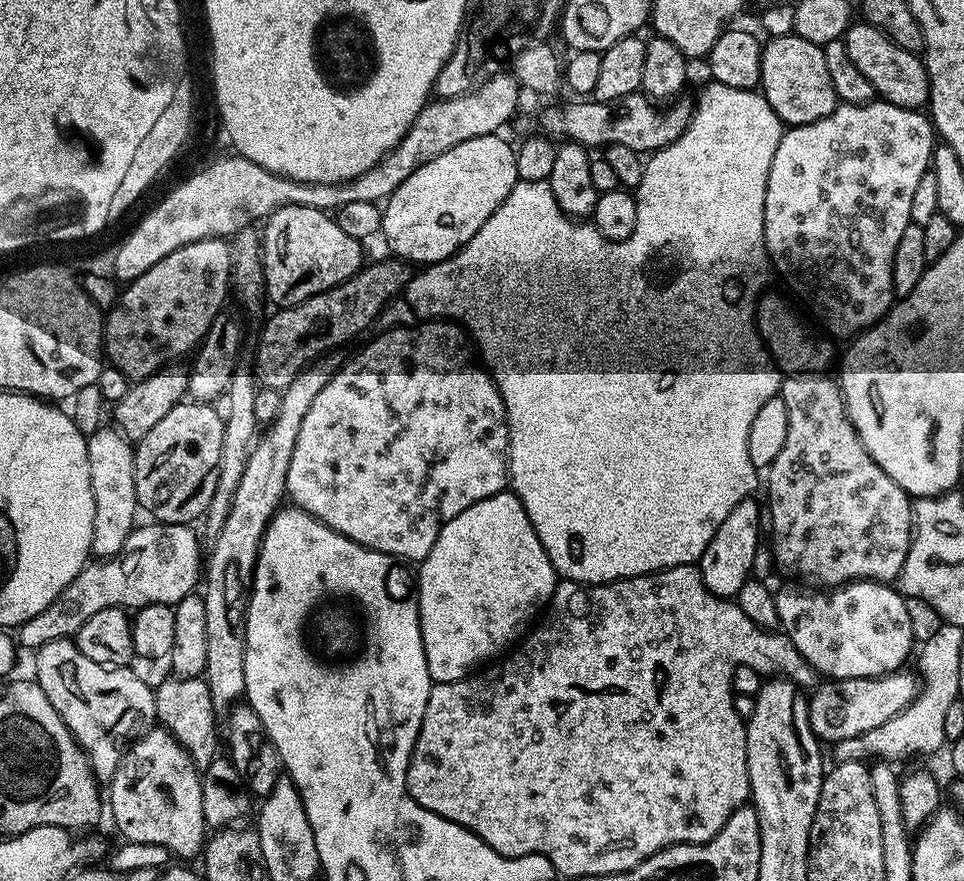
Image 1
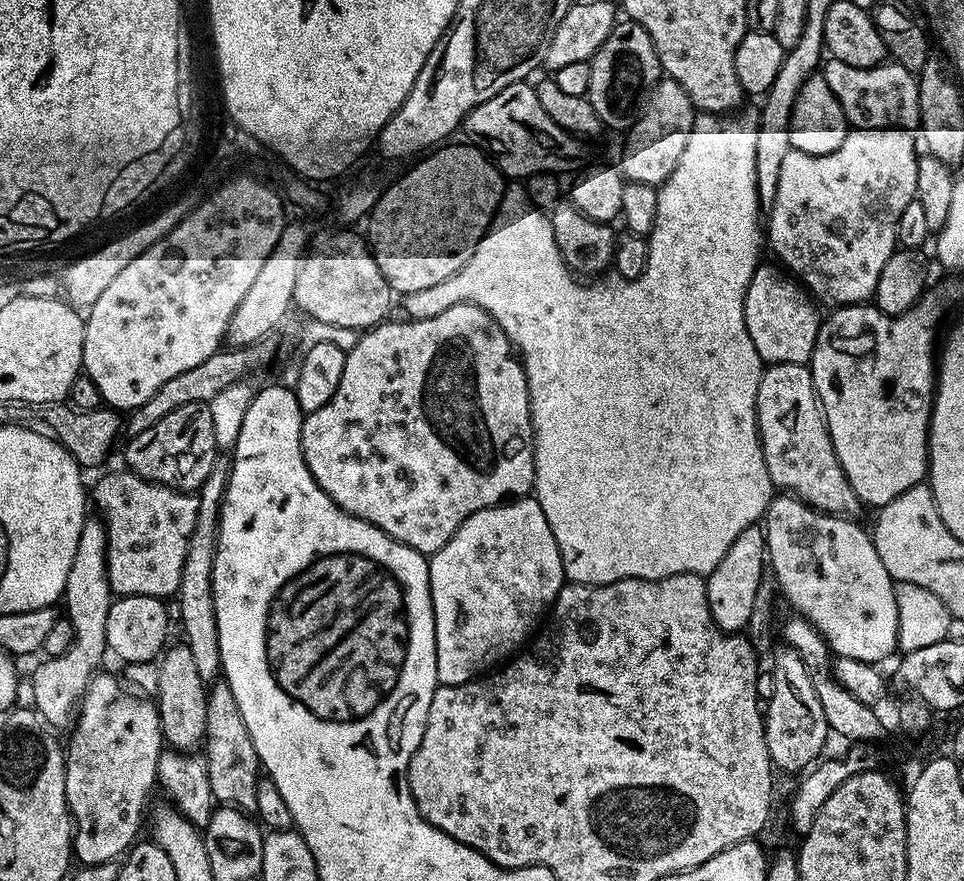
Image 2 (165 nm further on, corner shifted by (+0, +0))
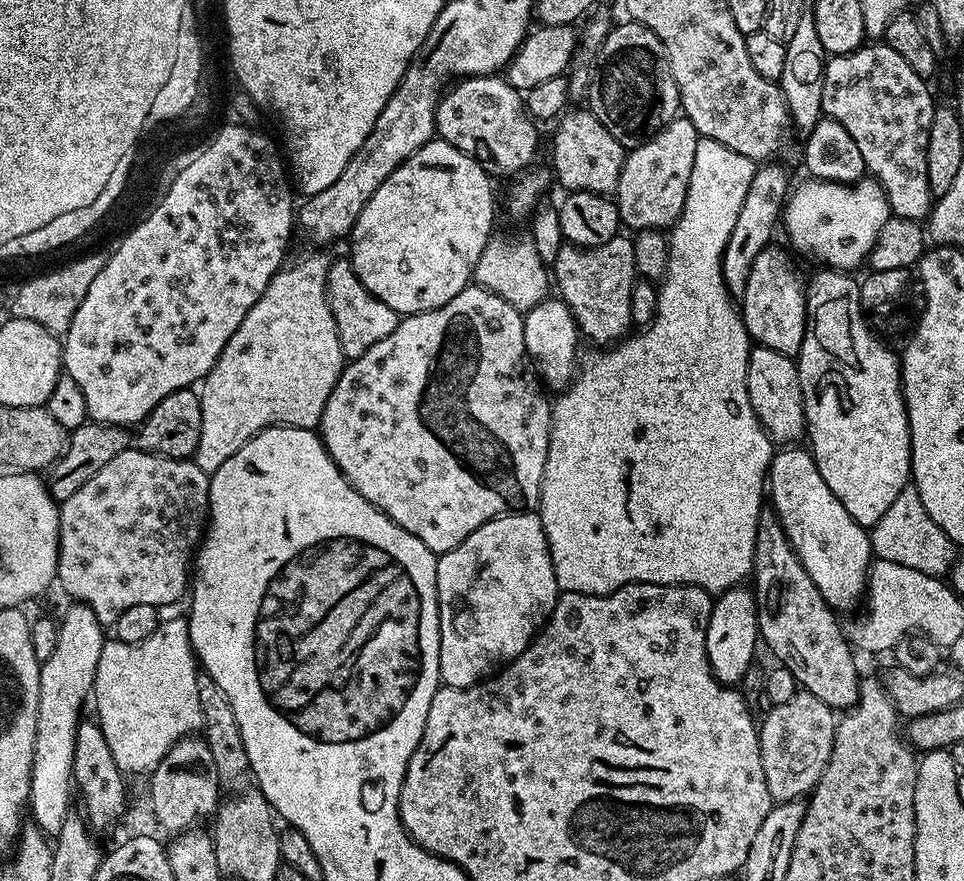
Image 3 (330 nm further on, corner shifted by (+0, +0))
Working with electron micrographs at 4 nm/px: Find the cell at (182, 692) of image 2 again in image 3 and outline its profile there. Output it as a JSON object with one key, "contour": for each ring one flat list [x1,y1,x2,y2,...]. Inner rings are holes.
{"contour":[[199,735,184,737,158,762,158,766,150,773,152,780,152,812,156,820,171,834,179,834,195,829,199,820,204,820,215,813,222,800,222,789,218,770,214,770,214,758,210,754,210,746]]}

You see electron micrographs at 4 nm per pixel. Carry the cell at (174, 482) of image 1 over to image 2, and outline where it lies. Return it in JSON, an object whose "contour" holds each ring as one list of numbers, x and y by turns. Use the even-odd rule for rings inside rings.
{"contour":[[208,404,178,406,178,410,166,414,166,418,154,422,150,430,142,430,142,434,131,437,127,442,124,460,131,471,150,482,176,488,179,492,195,493,206,482,212,467,218,463,218,437]]}

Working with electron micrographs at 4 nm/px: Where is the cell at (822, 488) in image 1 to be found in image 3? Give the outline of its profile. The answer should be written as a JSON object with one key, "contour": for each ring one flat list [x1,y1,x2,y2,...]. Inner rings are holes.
{"contour":[[761,346,753,347,746,370,746,390,750,394,750,406,761,428,777,445,792,446,806,436,804,399,800,385,800,369,793,357]]}

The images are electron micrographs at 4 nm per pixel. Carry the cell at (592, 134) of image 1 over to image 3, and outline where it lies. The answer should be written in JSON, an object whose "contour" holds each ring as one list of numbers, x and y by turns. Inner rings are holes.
{"contour":[[500,74,469,76,453,83,441,95,436,107,436,130,439,139,463,153,475,156,489,173,497,172,500,176,508,176,507,178,515,177,535,161,532,159,540,148,540,136,536,133,535,126,537,127,533,117,528,114,525,97]]}

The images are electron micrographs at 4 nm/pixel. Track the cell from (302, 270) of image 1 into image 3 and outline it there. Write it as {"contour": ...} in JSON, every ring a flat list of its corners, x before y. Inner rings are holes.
{"contour":[[333,259,328,265,328,281,326,282,330,310,334,314,334,326,338,326,338,342,342,346,345,361,357,360,370,346,382,342,394,330,402,319,399,312,390,310,386,302,374,298,370,290,362,286,358,274,354,274,351,259]]}

